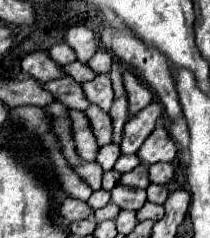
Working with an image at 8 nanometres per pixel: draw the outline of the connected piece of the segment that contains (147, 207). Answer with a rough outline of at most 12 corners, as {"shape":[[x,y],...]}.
{"shape":[[149,201],[137,211],[137,221],[159,221],[163,205]]}

